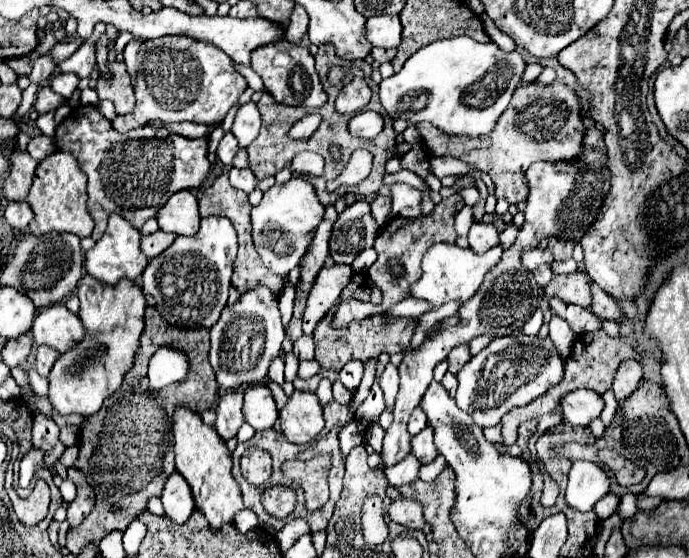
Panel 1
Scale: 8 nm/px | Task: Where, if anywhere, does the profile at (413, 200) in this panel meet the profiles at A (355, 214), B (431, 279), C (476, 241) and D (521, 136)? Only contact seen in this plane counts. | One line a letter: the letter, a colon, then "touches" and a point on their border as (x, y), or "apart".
A: apart
B: apart
C: apart
D: apart

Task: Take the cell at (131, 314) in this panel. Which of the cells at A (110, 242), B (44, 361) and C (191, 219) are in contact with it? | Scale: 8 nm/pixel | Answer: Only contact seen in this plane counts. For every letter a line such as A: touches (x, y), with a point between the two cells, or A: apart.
A: touches (107, 283)
B: touches (53, 365)
C: apart

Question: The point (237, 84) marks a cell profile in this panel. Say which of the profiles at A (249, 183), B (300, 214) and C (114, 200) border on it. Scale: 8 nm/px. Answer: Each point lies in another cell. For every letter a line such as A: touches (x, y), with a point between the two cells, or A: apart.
A: apart
B: apart
C: touches (127, 131)

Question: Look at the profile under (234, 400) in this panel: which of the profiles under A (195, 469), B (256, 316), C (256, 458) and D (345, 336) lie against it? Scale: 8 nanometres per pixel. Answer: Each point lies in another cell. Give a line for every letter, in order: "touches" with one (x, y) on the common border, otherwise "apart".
A: touches (218, 434)
B: touches (232, 390)
C: apart
D: apart

